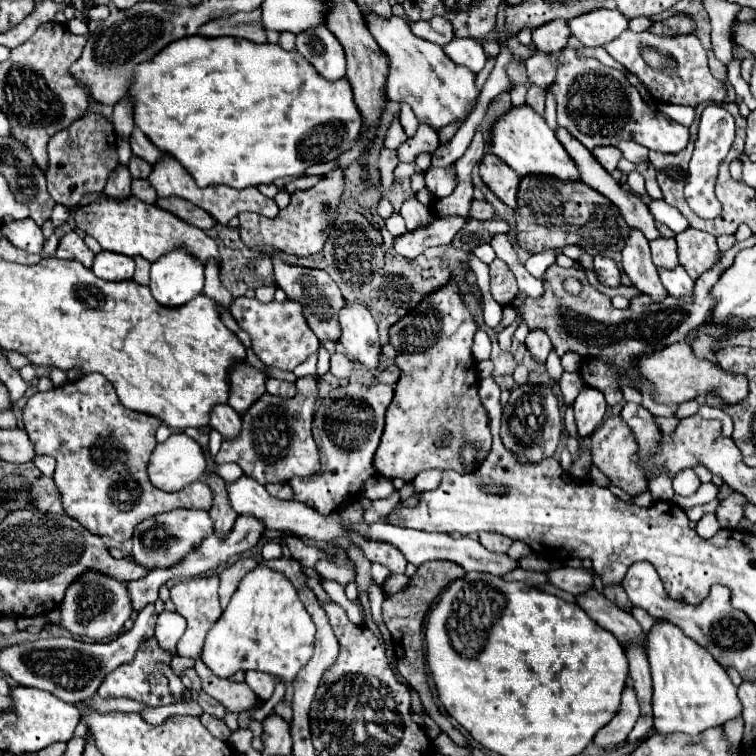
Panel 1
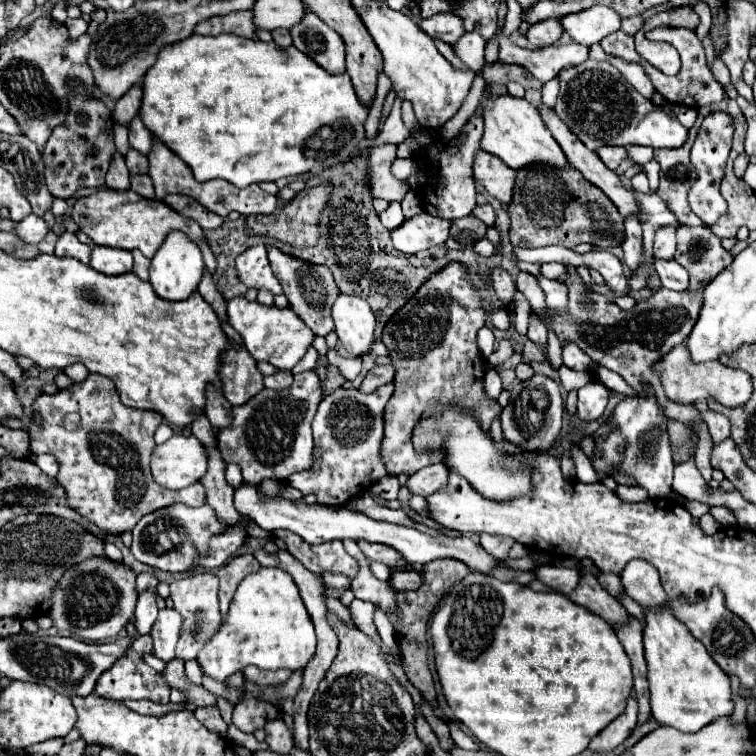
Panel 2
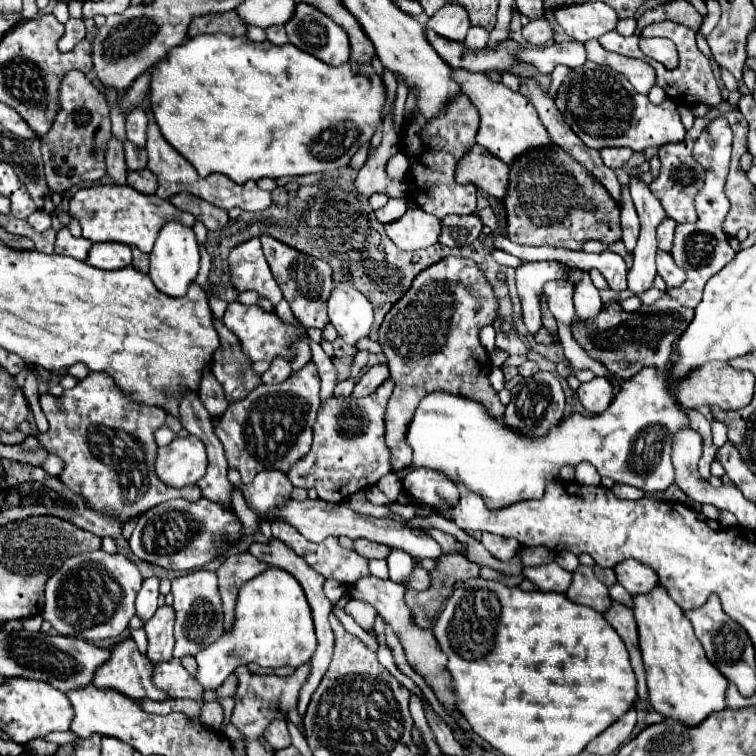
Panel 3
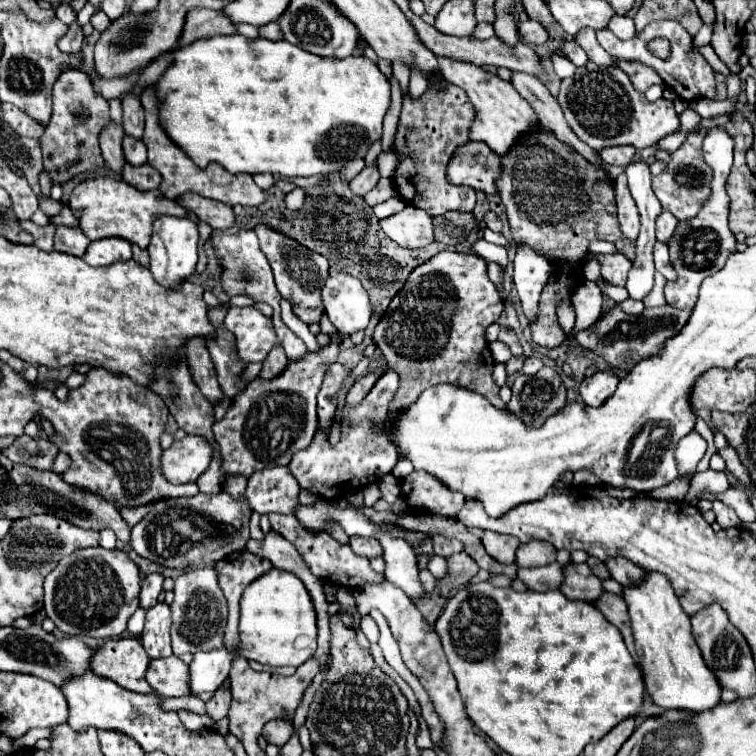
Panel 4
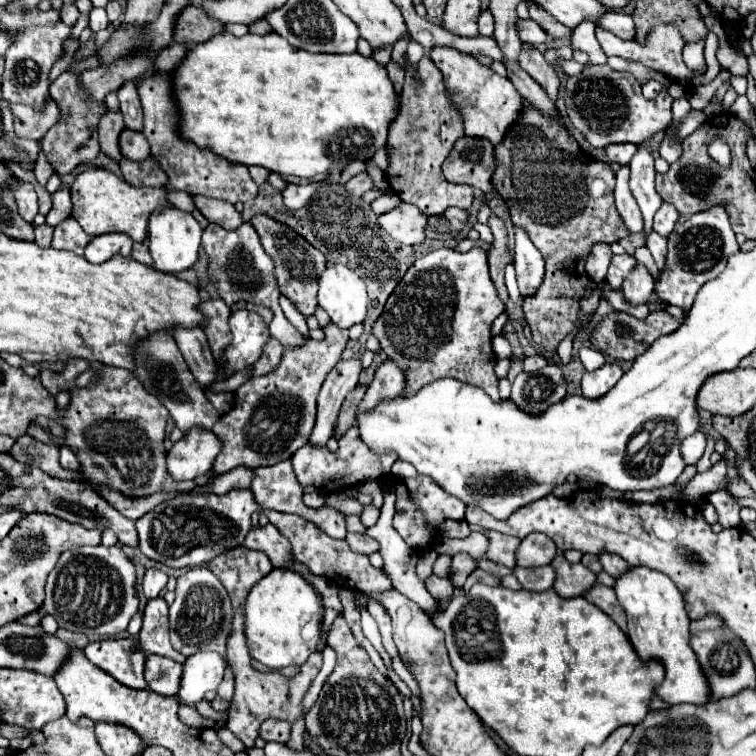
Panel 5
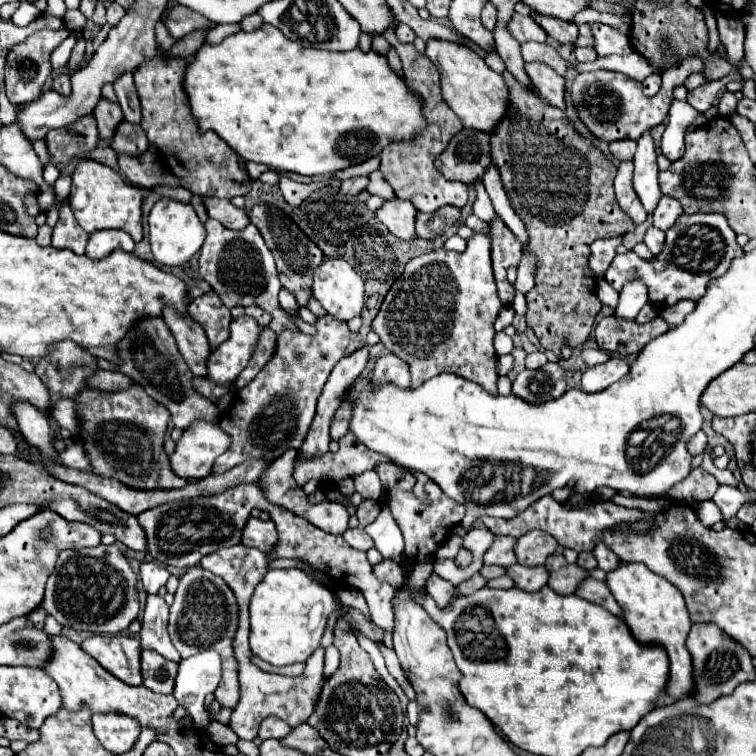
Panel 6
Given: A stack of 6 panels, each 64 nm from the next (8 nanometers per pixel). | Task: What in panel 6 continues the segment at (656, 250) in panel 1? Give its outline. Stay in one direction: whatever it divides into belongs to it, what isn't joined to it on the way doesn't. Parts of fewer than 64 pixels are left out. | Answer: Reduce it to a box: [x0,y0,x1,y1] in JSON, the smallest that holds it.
[652,196,684,230]

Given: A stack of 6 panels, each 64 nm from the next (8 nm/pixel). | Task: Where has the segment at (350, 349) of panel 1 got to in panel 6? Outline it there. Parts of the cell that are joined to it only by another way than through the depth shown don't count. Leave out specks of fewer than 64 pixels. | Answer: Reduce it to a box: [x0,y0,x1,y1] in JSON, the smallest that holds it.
[312,256,364,320]

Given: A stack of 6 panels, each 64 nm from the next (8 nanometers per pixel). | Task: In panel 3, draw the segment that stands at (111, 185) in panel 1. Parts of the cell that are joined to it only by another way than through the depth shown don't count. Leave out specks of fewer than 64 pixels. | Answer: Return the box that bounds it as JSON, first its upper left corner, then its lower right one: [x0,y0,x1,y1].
[106,136,126,184]

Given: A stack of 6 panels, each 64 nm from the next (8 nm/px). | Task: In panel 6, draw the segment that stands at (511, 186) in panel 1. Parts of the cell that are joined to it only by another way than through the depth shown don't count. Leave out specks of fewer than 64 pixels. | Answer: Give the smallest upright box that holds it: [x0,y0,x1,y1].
[436,130,490,184]

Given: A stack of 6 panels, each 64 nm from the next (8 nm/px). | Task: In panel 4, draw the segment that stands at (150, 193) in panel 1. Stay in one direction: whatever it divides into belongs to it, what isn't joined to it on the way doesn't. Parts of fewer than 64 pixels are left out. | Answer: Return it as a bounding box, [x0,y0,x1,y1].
[122,164,160,190]

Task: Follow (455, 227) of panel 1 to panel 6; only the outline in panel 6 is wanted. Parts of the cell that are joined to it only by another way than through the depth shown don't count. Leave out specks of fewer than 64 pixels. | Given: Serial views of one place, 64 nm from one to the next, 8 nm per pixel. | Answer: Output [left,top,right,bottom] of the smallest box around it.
[376,198,416,240]

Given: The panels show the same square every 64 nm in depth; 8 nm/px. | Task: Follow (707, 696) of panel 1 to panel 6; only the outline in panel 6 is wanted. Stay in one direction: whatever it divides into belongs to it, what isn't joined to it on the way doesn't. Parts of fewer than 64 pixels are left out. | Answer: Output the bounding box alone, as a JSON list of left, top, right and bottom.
[604,562,692,700]

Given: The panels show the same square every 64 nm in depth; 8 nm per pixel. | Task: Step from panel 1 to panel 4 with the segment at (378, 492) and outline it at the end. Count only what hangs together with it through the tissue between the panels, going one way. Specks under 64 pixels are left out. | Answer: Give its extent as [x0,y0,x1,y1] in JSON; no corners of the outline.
[378,474,400,504]

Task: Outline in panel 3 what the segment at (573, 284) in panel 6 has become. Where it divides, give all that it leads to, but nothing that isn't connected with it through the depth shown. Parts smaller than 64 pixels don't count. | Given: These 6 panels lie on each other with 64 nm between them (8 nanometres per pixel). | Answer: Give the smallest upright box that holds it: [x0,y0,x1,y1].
[502,148,620,346]

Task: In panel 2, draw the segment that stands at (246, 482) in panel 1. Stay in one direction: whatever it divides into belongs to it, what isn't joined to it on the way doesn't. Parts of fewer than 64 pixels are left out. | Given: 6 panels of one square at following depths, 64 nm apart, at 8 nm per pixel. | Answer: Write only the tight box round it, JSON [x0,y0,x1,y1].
[234,484,496,572]

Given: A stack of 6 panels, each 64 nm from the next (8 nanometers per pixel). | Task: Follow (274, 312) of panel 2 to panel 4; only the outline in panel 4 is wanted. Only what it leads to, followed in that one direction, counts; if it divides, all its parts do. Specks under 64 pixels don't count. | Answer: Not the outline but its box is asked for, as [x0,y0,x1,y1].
[224,308,278,364]

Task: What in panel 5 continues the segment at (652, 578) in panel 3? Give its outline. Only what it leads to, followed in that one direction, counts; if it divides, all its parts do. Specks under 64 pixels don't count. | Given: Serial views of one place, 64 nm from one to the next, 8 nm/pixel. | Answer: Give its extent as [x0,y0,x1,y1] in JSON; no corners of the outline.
[598,552,630,578]

